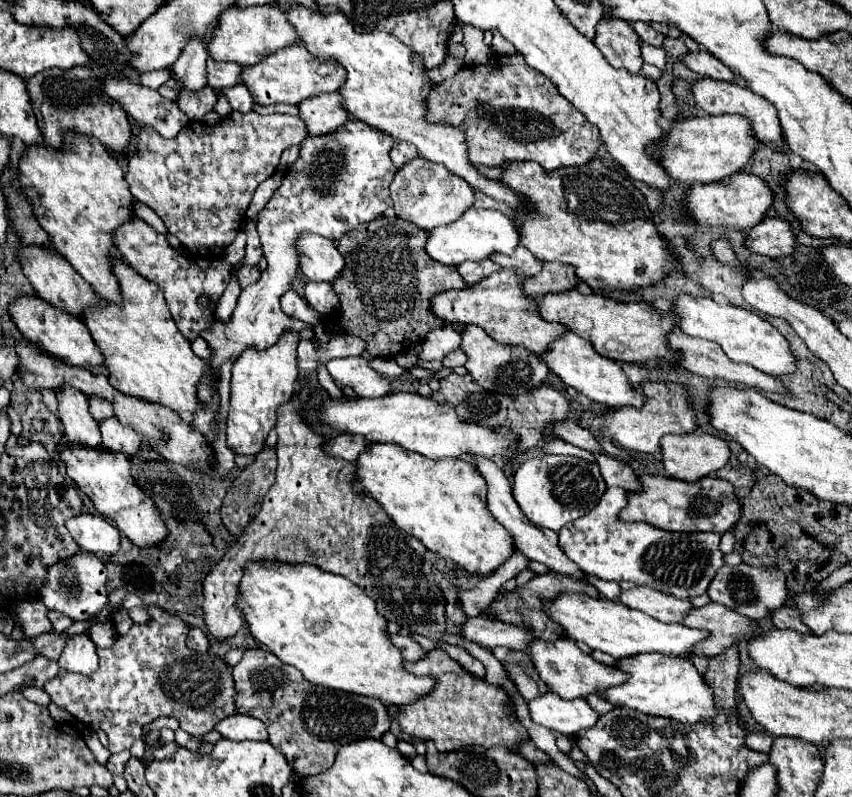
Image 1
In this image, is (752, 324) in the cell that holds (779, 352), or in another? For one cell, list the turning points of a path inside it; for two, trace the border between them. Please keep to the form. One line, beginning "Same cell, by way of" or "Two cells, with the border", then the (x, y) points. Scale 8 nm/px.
Same cell, by way of (759, 331)

